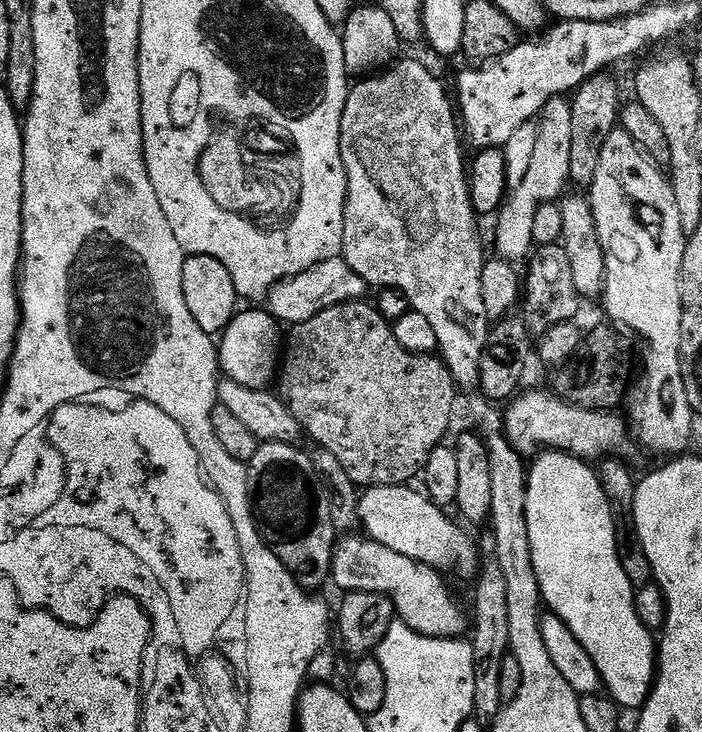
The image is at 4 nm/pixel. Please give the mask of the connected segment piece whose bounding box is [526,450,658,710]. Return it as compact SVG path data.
M541 451L531 461L528 470L526 522L530 526L530 550L534 554L534 574L538 574L540 599L546 605L547 611L552 612L558 618L562 618L562 622L566 622L570 634L574 634L574 638L578 638L578 642L582 642L586 654L590 654L590 658L594 658L594 666L598 666L598 674L600 675L603 691L611 696L614 703L620 705L621 709L624 710L628 710L628 708L633 708L633 710L643 708L649 694L652 692L652 685L656 682L658 640L654 633L642 622L642 618L638 618L636 592L633 589L630 578L626 578L626 570L622 570L622 562L620 561L618 546L616 545L616 517L612 515L610 502L602 490L600 479L596 476L595 467L591 463L579 460L577 456L569 456L566 452Z

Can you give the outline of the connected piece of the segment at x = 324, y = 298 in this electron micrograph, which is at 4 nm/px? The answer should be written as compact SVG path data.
M337 258L318 262L310 266L310 270L277 284L266 297L266 308L281 325L295 326L302 322L310 322L314 314L322 314L322 310L330 310L330 306L338 306L351 300L364 300L364 291L369 291L369 288L370 285L358 274L354 274L354 270L350 270L344 259Z

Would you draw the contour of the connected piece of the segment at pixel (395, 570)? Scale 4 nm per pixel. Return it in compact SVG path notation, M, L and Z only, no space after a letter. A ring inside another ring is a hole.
M348 534L337 539L332 555L331 583L341 588L341 593L369 592L392 599L397 617L423 636L454 640L469 631L470 620L466 608L456 601L452 588L437 569L426 566L406 554L397 554L390 546L382 546L376 540L363 535Z

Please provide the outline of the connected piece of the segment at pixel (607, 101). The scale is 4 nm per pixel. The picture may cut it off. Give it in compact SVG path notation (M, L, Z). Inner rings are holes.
M612 74L592 76L571 97L570 118L572 118L572 141L570 142L570 181L573 185L591 185L596 176L600 151L606 146L606 138L617 129L621 119L622 101L620 88Z

